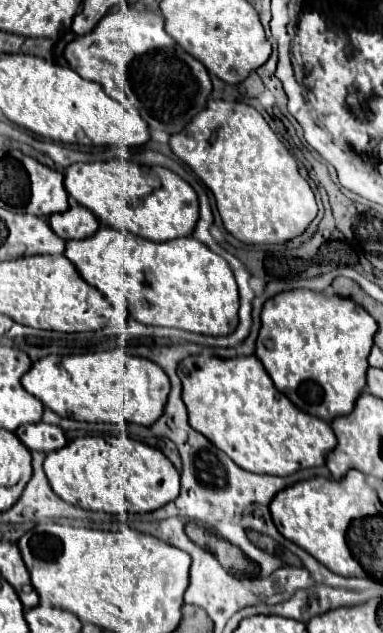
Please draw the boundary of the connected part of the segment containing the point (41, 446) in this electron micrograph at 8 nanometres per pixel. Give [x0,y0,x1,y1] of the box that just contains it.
[16,422,66,452]

